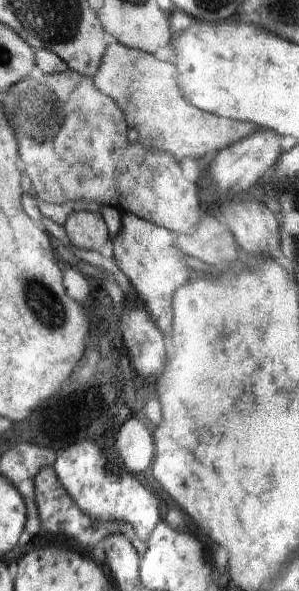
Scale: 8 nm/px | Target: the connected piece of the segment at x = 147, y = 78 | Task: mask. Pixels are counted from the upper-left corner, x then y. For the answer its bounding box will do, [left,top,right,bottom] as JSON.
[93,41,257,163]

